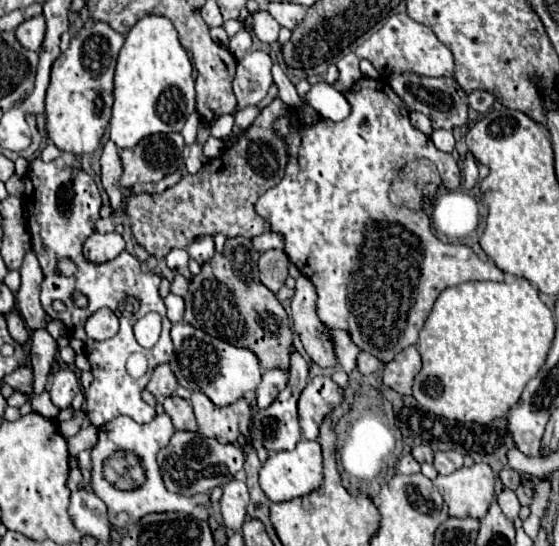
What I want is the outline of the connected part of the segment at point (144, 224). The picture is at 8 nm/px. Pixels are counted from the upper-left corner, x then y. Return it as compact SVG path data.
M275 97L235 145L223 149L219 157L209 159L195 175L183 177L177 185L153 197L147 193L131 193L127 199L127 213L137 243L155 259L163 259L169 249L187 249L201 235L223 233L225 237L251 239L269 231L267 221L255 213L255 203L285 175L287 145L285 139L277 137L273 131L273 123L281 115L289 115L289 107Z

